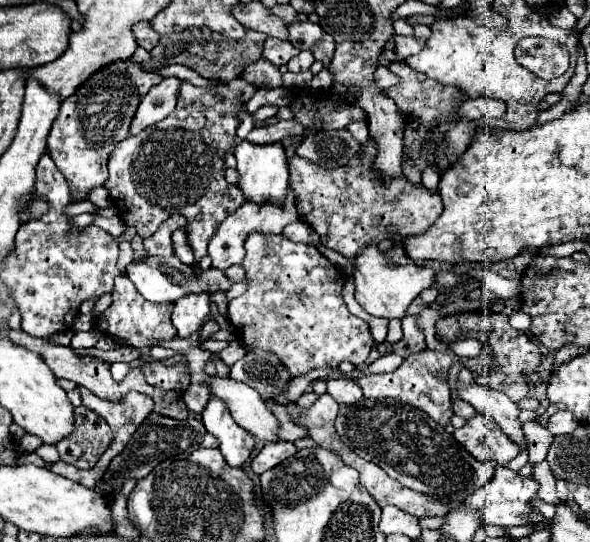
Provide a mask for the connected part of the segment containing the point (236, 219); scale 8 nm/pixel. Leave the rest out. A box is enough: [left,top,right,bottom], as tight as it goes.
[209,189,299,271]

